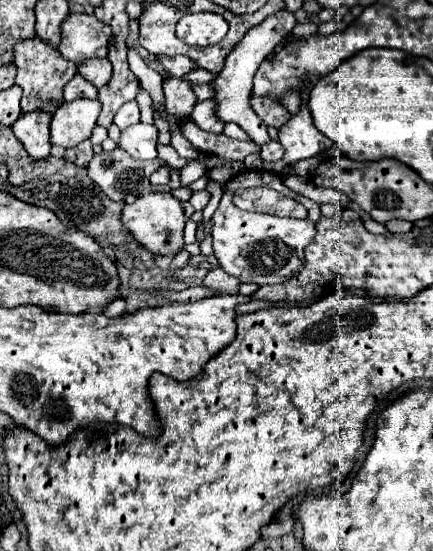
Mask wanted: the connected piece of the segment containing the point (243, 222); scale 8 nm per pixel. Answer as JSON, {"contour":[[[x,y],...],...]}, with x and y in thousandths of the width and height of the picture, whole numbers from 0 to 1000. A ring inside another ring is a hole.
{"contour":[[[566,309],[557,316],[557,323],[543,319],[520,334],[520,352],[510,359],[510,370],[492,388],[487,428],[492,428],[497,468],[506,472],[506,483],[529,501],[552,505],[557,512],[589,512],[598,519],[644,515],[644,512],[681,501],[700,486],[700,475],[704,475],[700,454],[709,443],[718,443],[718,436],[727,428],[727,403],[737,399],[737,392],[741,392],[737,370],[672,348],[667,341],[658,341],[649,319],[635,319],[626,312],[612,312],[612,309]],[[557,338],[561,341],[570,341],[570,338],[630,341],[630,345],[695,367],[714,381],[714,392],[704,399],[681,399],[681,396],[640,396],[626,388],[589,388],[589,385],[552,381],[538,370],[538,352]]]}

